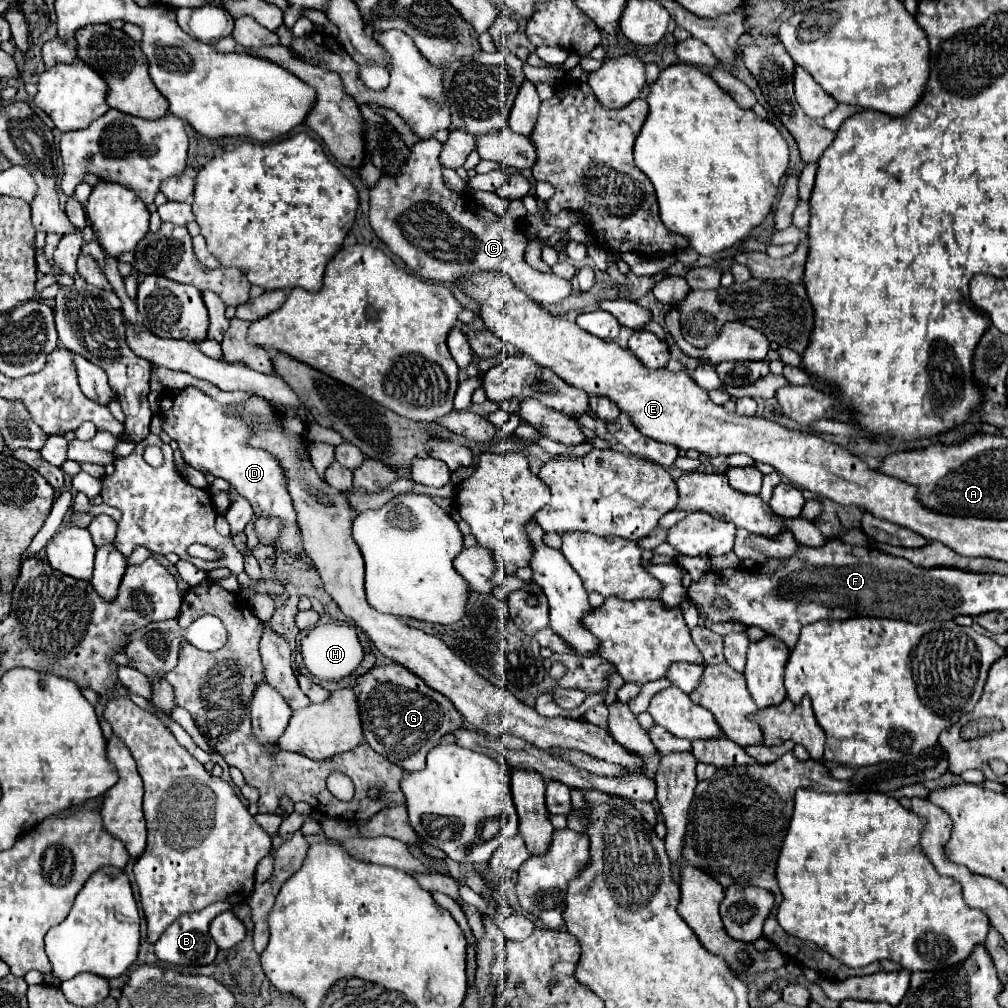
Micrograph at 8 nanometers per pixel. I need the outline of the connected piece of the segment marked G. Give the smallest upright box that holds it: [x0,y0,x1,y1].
[356,664,464,770]

